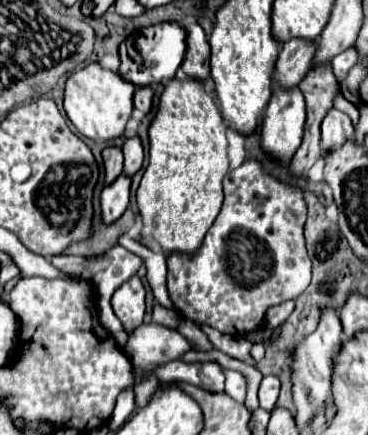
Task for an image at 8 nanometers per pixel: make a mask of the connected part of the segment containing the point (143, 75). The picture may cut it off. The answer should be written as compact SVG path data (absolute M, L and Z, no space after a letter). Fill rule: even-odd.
M160 23L160 25L140 29L138 37L134 39L134 49L142 57L142 63L136 63L134 67L130 67L130 71L124 75L124 79L138 87L146 87L152 83L162 83L164 79L172 79L184 59L184 51L186 51L184 39L186 39L184 29L180 25L172 25L172 23Z

